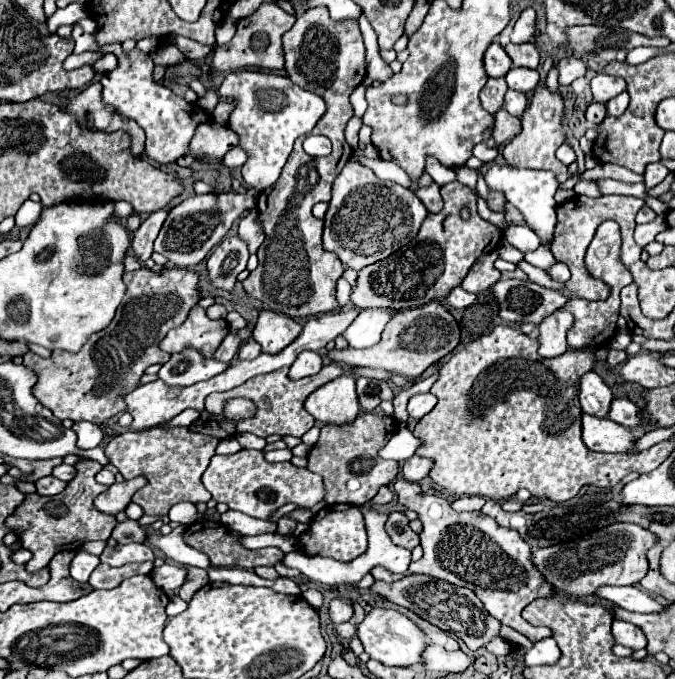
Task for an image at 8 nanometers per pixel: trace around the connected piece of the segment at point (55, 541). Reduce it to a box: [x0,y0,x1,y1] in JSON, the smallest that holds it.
[5,460,117,572]

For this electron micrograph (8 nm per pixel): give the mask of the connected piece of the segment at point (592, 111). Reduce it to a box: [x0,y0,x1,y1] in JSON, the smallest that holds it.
[585,102,607,124]

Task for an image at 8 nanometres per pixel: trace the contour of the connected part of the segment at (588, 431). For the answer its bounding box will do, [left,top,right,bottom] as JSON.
[583,414,635,452]

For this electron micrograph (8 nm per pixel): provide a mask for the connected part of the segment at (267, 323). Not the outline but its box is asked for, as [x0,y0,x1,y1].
[253,310,301,354]

